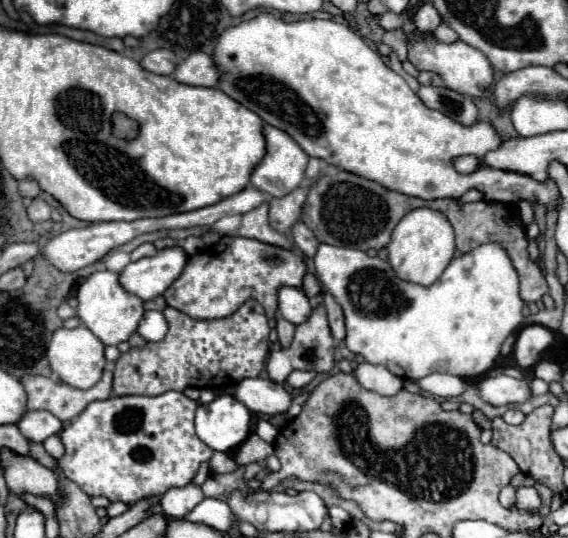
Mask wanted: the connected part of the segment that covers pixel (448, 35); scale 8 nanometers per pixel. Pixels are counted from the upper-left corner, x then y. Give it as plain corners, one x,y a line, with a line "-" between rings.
441,22
441,26
437,26
437,30
433,32
435,34
435,38
437,40
441,40
441,42
455,42
459,36
457,36
457,32
455,30
451,30
445,22

